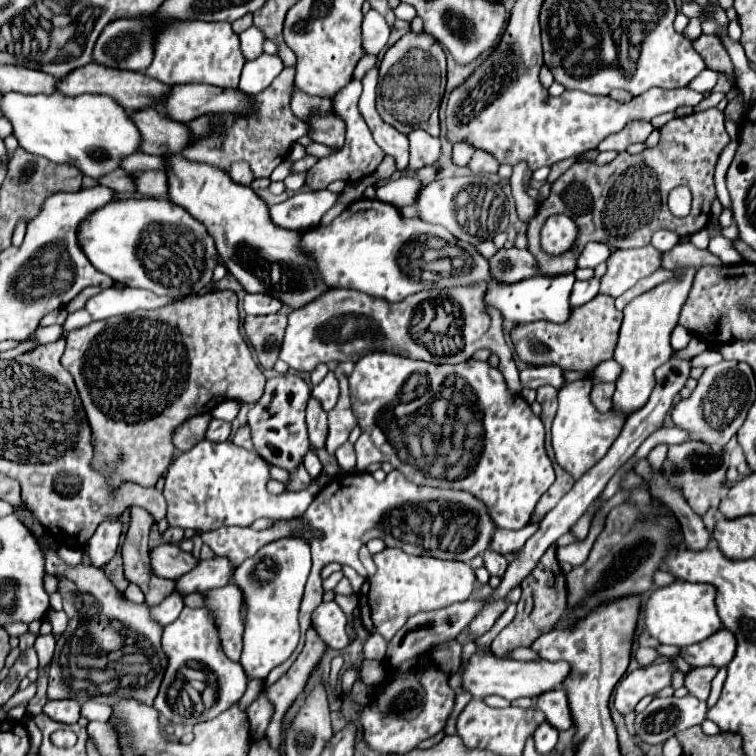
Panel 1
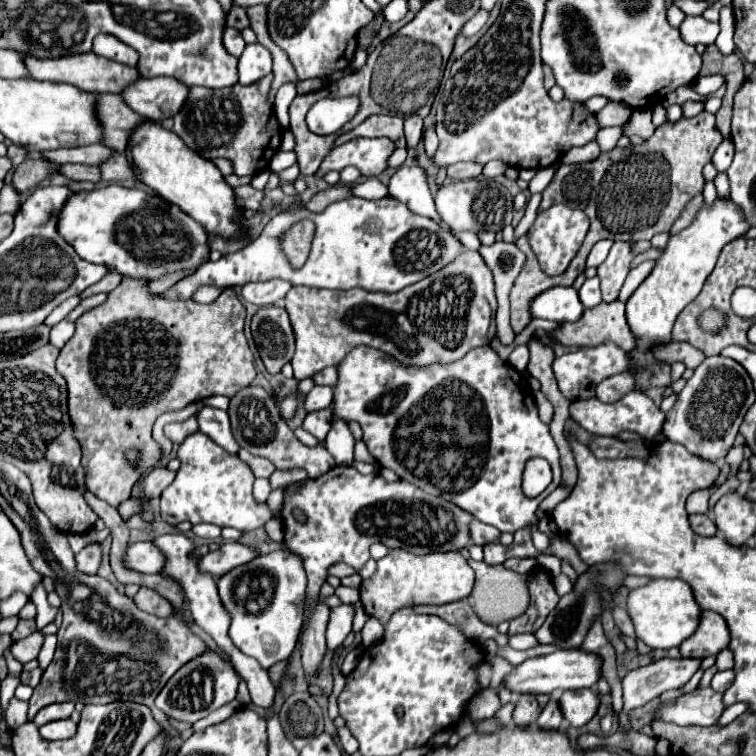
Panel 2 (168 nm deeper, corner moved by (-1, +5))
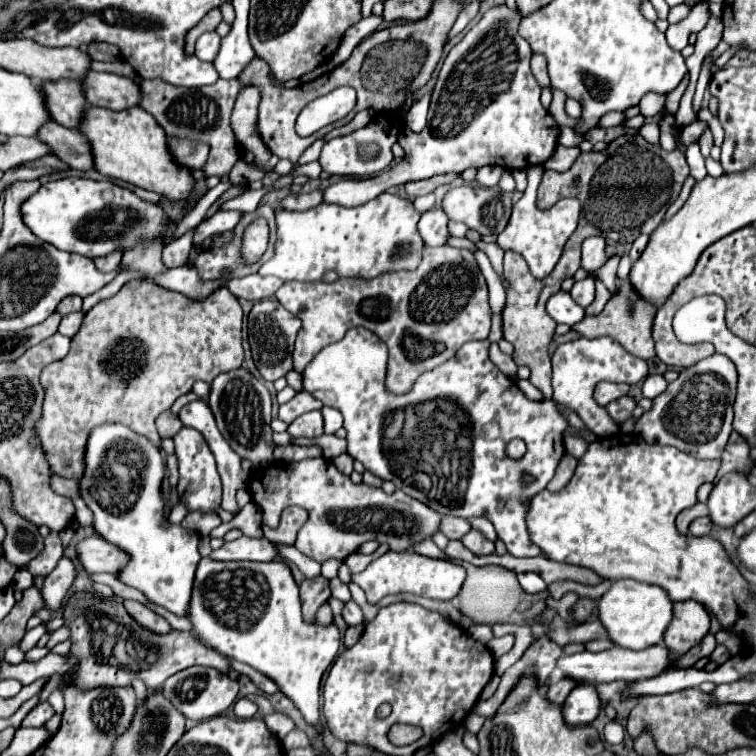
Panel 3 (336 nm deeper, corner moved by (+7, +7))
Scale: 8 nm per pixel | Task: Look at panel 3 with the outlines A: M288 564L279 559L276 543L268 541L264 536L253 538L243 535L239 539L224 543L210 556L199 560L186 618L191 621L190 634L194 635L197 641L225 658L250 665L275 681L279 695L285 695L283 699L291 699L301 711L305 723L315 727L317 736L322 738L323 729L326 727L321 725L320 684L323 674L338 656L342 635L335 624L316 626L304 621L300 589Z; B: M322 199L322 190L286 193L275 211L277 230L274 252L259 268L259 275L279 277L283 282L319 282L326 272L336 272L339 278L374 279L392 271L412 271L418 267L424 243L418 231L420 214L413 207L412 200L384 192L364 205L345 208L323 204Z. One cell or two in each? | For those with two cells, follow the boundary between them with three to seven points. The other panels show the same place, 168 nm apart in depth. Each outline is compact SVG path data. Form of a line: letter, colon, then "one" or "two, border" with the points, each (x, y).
A: two, border (209, 557), (217, 560), (270, 561), (278, 559)
B: two, border (321, 201), (319, 204), (301, 211), (278, 210)

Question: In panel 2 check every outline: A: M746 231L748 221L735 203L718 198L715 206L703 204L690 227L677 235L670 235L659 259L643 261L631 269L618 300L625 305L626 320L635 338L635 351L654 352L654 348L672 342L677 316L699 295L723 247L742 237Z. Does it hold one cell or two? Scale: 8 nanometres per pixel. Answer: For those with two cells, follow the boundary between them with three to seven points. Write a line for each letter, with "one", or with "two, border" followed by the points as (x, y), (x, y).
A: two, border (656, 260), (651, 272), (636, 287), (625, 304)

